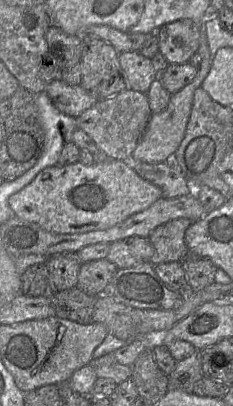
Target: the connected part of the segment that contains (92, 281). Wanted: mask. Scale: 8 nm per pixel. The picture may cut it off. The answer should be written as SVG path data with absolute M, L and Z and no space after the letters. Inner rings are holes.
M107 258L81 264L78 275L78 288L83 292L99 296L109 288L118 268Z

